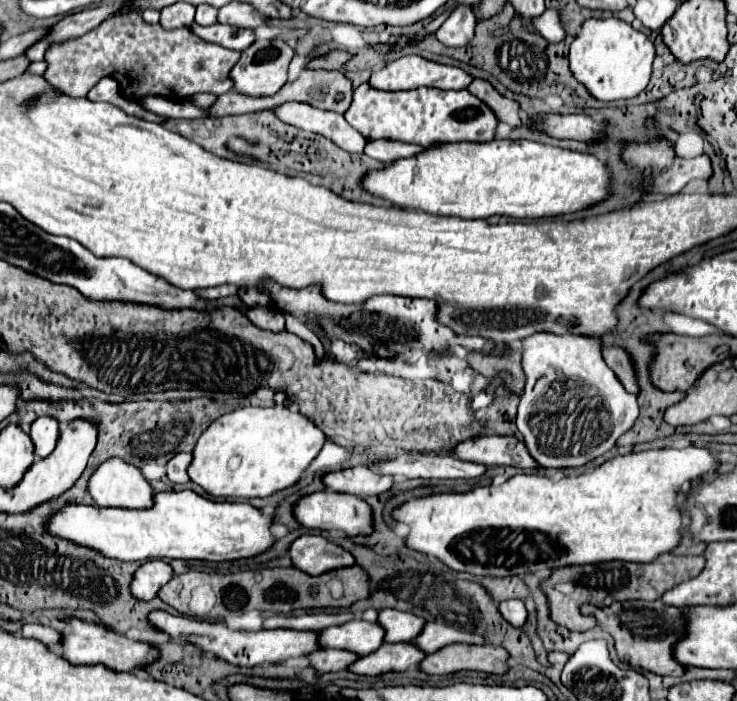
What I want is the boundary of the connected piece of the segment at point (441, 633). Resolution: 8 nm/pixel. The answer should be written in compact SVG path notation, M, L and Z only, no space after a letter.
M425 623L421 635L417 635L417 639L411 639L409 643L417 643L417 647L421 647L421 651L427 653L435 653L445 645L451 643L473 643L473 645L483 645L485 639L479 637L477 633L465 633L459 631L455 627L449 625L441 625L441 623Z

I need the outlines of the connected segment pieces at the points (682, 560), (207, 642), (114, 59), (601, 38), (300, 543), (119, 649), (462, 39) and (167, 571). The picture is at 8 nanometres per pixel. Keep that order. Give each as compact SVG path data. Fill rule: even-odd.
M665 553L653 563L599 563L599 565L579 565L579 567L563 567L555 569L553 575L543 581L543 589L551 603L551 619L557 625L567 627L569 631L587 631L597 627L595 617L583 617L581 605L591 603L595 607L609 607L615 601L631 601L631 599L643 599L643 601L655 601L661 599L665 591L671 587L685 583L693 577L697 577L705 567L703 557L679 557L673 553Z
M151 611L149 613L149 623L159 629L169 633L173 639L181 637L195 645L203 653L213 653L215 657L241 665L241 667L255 667L261 663L275 663L275 661L285 661L291 657L303 657L309 655L311 651L317 649L317 633L313 631L289 631L289 629L273 629L273 631L231 631L223 623L211 623L211 621L199 621L191 619L185 615L171 615L167 611Z
M133 11L129 15L115 15L107 19L97 29L81 35L81 39L69 39L69 43L53 43L53 47L45 51L47 69L43 77L53 87L57 87L59 91L71 97L87 97L87 93L95 83L99 83L103 77L113 77L115 81L119 81L119 89L127 99L141 101L143 97L157 95L171 101L177 101L177 99L185 101L191 95L197 95L203 91L213 91L217 95L223 95L225 91L229 91L233 87L233 81L229 79L229 71L233 69L237 59L239 59L237 51L197 39L197 35L189 31L189 27L163 29L161 25L145 23L141 15Z
M587 19L581 33L571 43L569 63L573 77L599 101L619 101L637 97L649 83L651 63L655 59L653 43L635 31L629 23L611 19Z
M321 535L299 537L297 541L293 541L289 555L295 567L309 575L323 575L327 571L333 571L335 567L355 565L355 559L349 551L341 549L339 545Z
M69 619L67 625L69 625L71 631L63 637L61 647L65 649L65 659L73 665L105 665L105 667L109 667L117 673L119 671L129 673L129 671L147 667L147 665L151 665L153 661L159 659L159 651L155 647L131 641L125 635L113 633L105 627L95 625L95 623L87 623L87 621L81 621L81 619Z
M463 5L459 9L455 9L449 19L435 31L435 37L451 49L463 47L471 41L473 31L475 31L475 15L469 9L469 5Z
M147 561L135 573L131 581L131 595L141 601L149 601L157 595L157 591L169 583L173 577L173 569L165 561Z

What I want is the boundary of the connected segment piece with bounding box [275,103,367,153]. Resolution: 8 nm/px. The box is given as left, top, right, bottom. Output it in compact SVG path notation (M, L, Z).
M285 103L279 109L275 109L275 115L283 123L331 139L337 147L349 153L363 153L363 147L367 143L367 139L361 133L357 133L341 113L335 111L315 109L307 103Z

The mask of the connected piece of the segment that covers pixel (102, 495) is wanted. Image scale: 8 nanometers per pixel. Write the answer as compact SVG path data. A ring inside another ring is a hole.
M109 459L89 479L89 493L99 507L153 507L153 487L143 473L121 459Z

